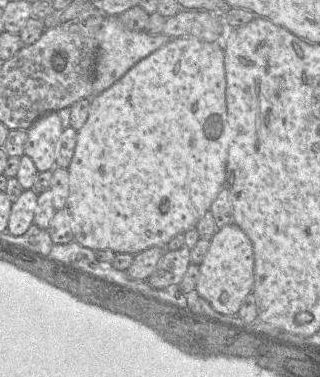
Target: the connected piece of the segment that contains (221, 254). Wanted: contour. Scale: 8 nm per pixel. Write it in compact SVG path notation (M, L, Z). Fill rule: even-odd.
M231 222L218 228L210 240L209 249L199 264L195 289L211 306L222 314L236 314L254 285L254 251L247 234Z

